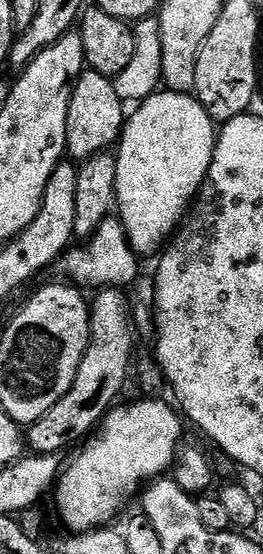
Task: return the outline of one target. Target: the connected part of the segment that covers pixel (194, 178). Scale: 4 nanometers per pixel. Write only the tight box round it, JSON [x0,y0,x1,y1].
[115,90,218,257]

